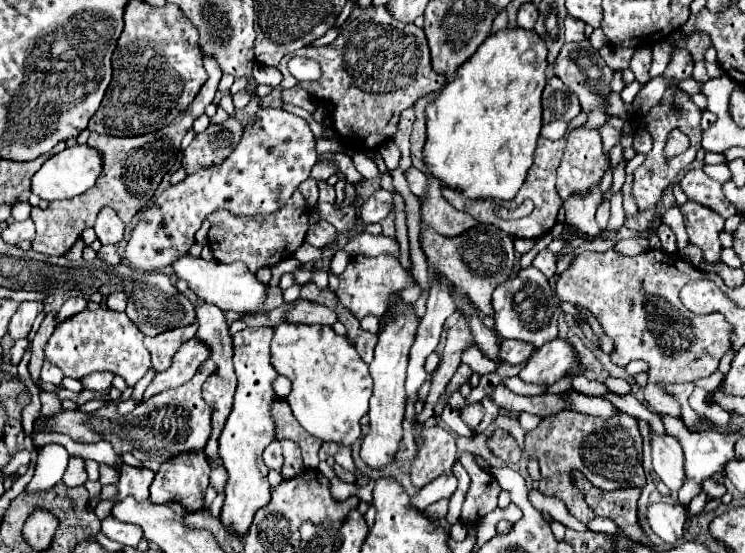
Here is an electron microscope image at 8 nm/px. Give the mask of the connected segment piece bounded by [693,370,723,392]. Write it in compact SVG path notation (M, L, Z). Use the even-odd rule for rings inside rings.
M715 370L711 376L707 376L707 378L699 378L699 380L695 380L693 384L695 384L695 386L701 386L701 388L705 388L707 392L711 392L711 390L715 390L715 388L719 386L721 378L723 378L721 370Z

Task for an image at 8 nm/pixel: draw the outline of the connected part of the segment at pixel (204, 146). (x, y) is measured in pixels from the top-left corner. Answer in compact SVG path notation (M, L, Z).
M229 118L223 124L211 124L205 132L195 134L193 142L183 150L183 168L187 174L195 174L201 168L223 164L237 142L243 136L243 126Z

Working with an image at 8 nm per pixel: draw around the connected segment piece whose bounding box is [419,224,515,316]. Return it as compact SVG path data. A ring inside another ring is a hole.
M479 224L469 234L461 234L461 238L441 238L433 228L423 228L419 234L421 250L427 256L427 262L445 274L447 280L451 280L457 288L465 290L469 300L483 312L493 316L491 308L491 294L501 280L505 282L513 270L515 262L515 250L513 250L513 236L505 234L503 230L495 226Z

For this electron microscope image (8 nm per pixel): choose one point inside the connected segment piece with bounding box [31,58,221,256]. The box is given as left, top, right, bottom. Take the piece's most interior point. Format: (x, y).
(132, 168)

